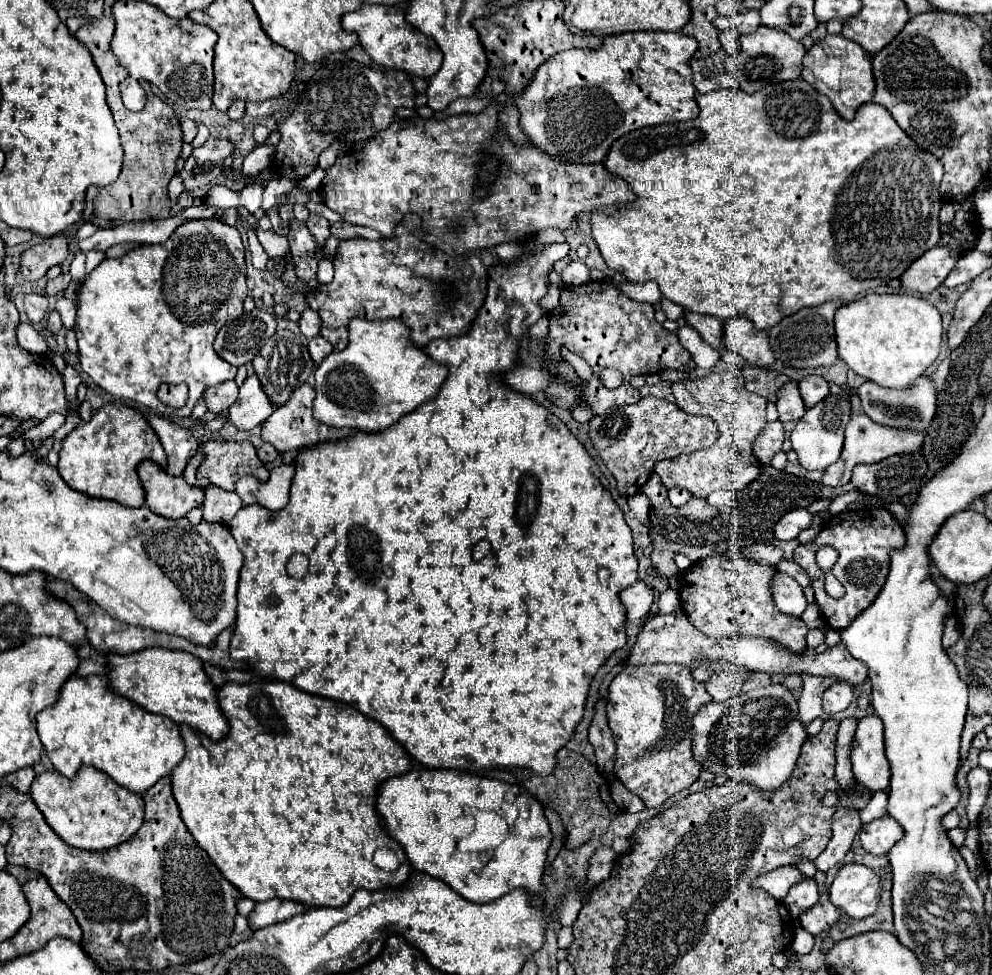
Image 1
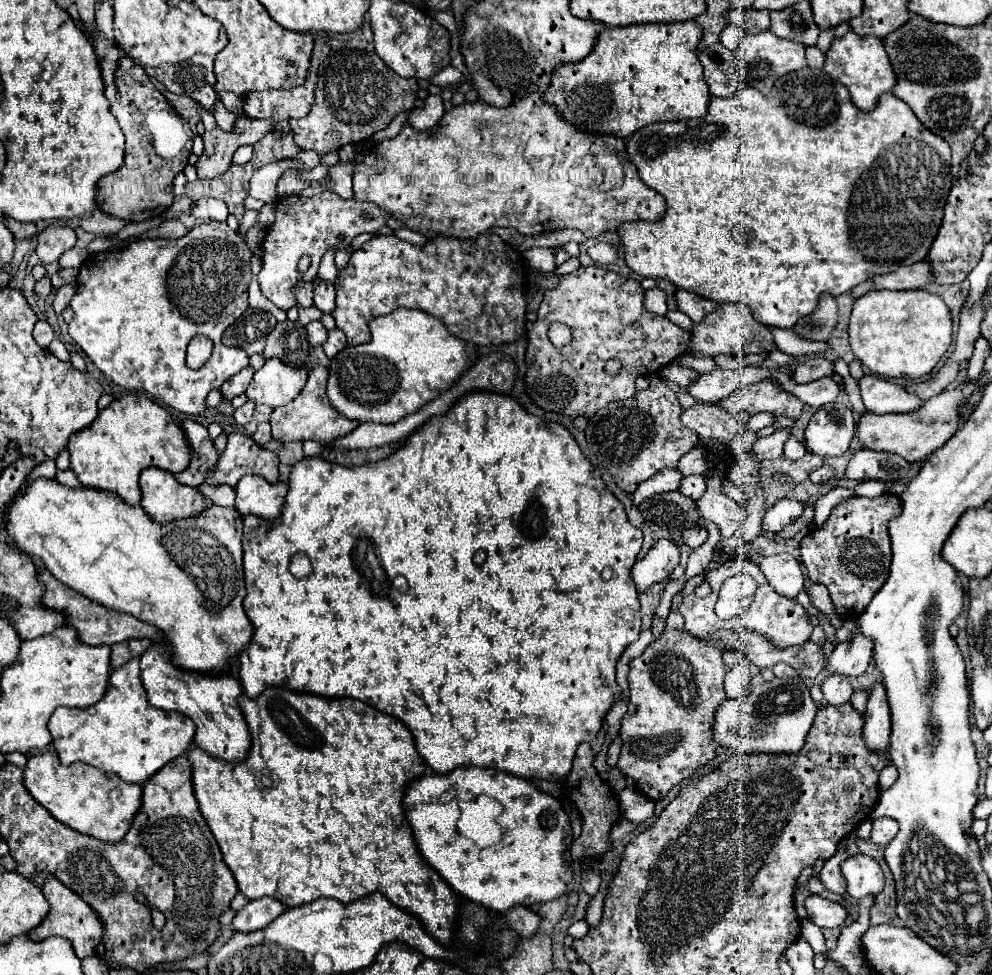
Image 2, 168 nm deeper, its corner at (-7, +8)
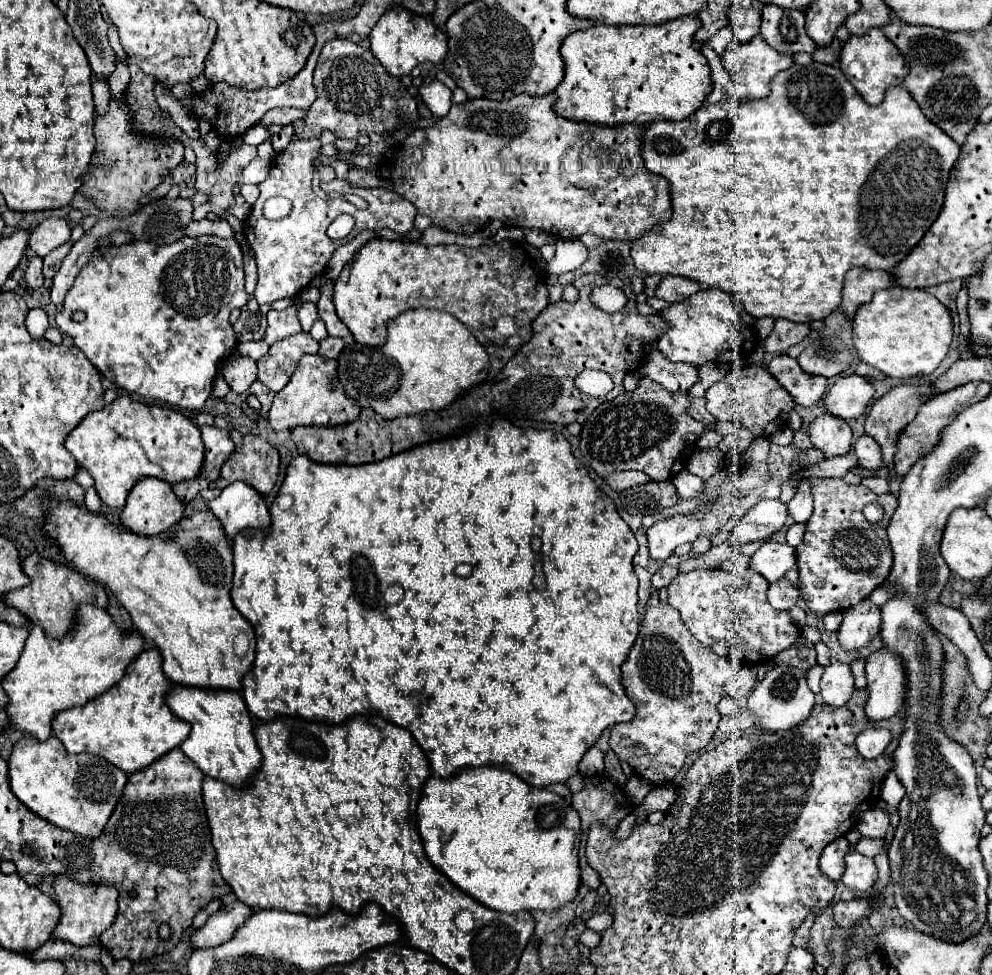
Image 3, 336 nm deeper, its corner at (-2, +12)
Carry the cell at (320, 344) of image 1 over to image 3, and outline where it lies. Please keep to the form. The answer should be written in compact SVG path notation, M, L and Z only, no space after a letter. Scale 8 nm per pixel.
M325 337L323 341L319 341L319 345L321 345L321 349L319 349L321 357L337 359L339 351L345 347L345 341L341 337Z

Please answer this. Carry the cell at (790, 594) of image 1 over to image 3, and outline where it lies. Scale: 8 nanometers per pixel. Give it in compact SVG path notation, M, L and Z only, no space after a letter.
M769 541L751 555L749 565L753 571L761 573L769 583L777 583L795 563L795 549L791 545Z

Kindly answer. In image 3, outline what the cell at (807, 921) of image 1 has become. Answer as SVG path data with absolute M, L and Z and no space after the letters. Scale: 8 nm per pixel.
M839 837L835 841L831 841L831 845L827 845L823 849L821 855L821 871L825 873L825 877L829 877L831 881L839 881L843 871L845 871L845 853L849 851L849 841L845 837Z

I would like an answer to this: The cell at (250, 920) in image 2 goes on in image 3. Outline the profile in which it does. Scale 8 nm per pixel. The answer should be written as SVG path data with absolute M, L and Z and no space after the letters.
M241 901L221 905L221 909L215 915L211 915L209 921L191 935L193 945L207 949L229 941L235 929L239 929L239 925L243 925L243 921L247 921L247 917L251 917L253 913L255 911Z

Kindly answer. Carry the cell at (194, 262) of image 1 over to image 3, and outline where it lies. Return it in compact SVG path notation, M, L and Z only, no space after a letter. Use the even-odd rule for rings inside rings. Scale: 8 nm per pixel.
M203 235L203 237L181 237L179 241L173 241L171 245L157 245L153 241L131 241L121 247L101 247L91 255L91 261L83 265L79 271L73 287L67 291L63 309L57 313L57 327L61 333L73 337L73 343L85 353L85 357L111 381L117 379L117 387L129 391L129 393L139 393L149 399L165 401L169 405L181 407L181 409L201 409L211 393L213 379L219 373L219 365L231 357L237 349L237 337L235 331L231 329L229 315L235 307L243 307L247 303L247 293L245 293L245 273L243 273L243 255L235 239L223 239L215 235ZM83 311L85 321L83 323L73 323L73 313Z

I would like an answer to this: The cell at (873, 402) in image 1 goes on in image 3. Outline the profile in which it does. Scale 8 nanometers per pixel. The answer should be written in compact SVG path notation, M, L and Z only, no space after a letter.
M847 375L841 377L825 397L825 411L841 419L859 417L875 397L875 387L867 377Z

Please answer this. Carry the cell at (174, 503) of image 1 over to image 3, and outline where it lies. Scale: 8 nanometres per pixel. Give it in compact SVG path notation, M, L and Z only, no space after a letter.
M143 477L131 489L131 493L127 497L127 503L125 503L119 517L121 517L123 527L127 527L133 533L157 535L157 533L167 531L171 525L175 525L185 515L185 509L187 509L185 501L179 501L179 497L173 493L169 483L165 483L161 479L155 479L155 477Z

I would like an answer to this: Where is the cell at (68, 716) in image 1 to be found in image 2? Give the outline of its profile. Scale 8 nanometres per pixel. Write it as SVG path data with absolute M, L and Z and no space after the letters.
M134 657L126 665L112 671L108 691L96 705L88 709L60 707L52 713L48 723L52 745L64 765L82 761L102 771L116 773L128 783L142 785L168 761L176 759L190 747L196 725L190 717L176 711L156 709L148 703L140 681L138 661L140 657Z

